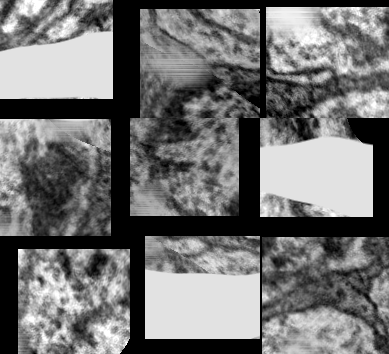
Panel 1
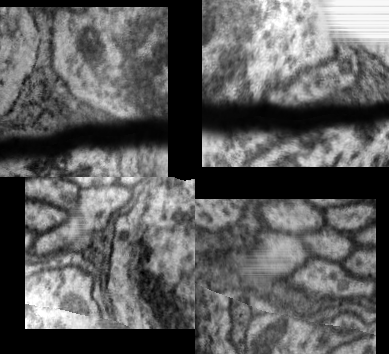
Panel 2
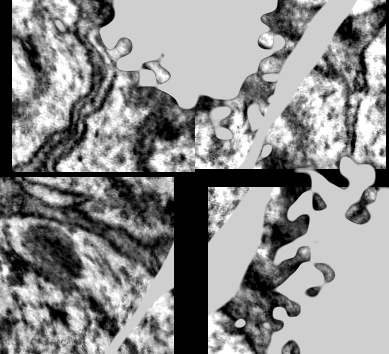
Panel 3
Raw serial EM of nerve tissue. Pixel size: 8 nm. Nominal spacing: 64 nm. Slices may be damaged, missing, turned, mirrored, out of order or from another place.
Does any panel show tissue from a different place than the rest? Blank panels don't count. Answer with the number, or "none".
none

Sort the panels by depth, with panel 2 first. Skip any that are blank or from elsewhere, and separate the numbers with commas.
2, 3, 1

